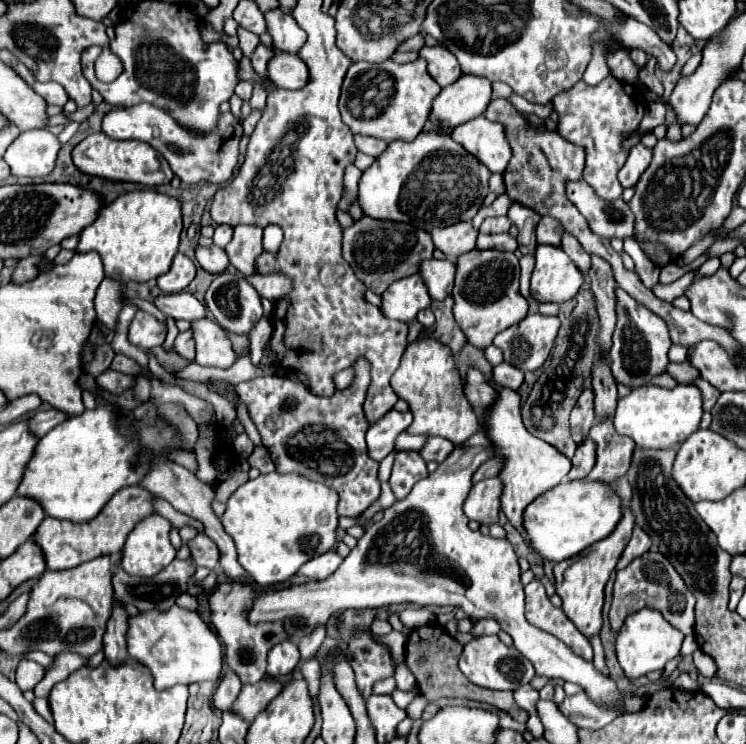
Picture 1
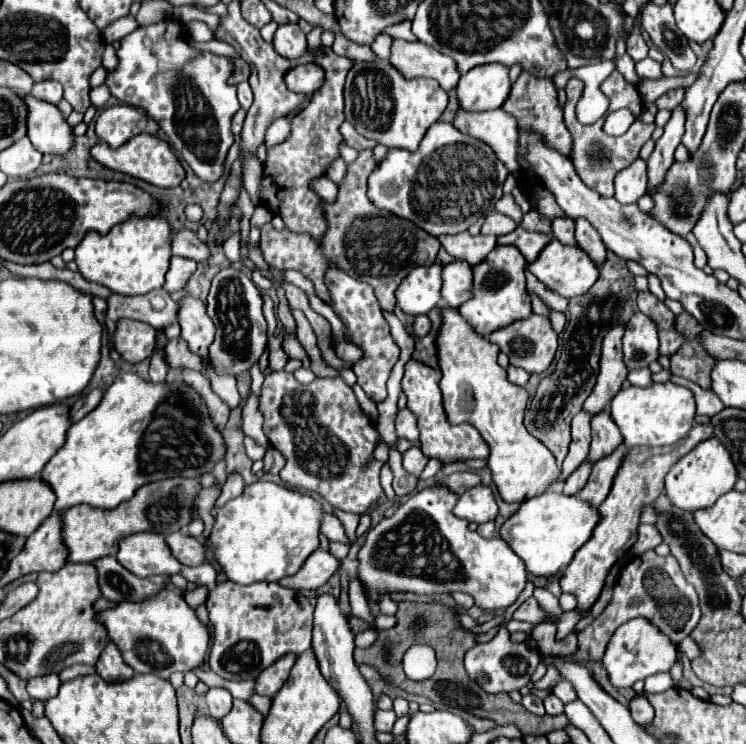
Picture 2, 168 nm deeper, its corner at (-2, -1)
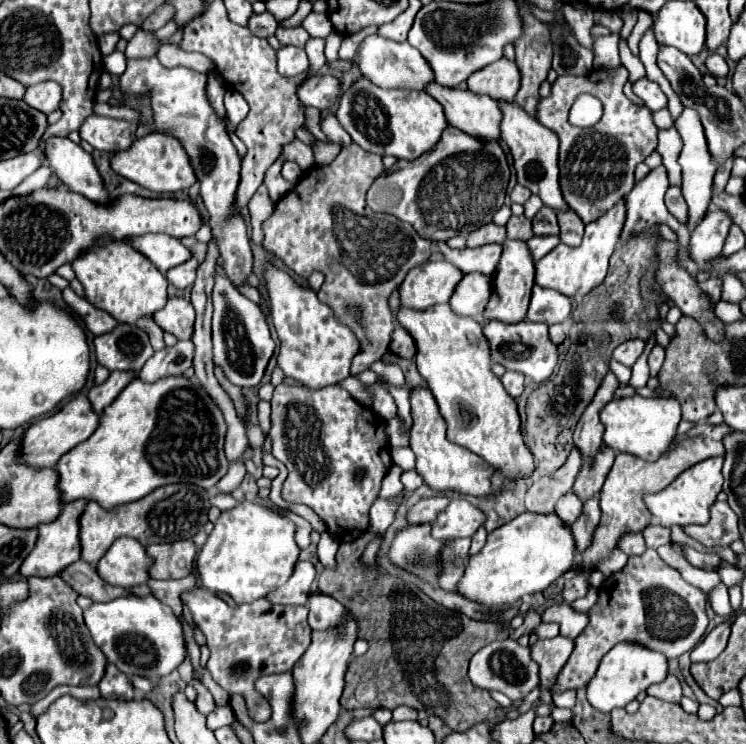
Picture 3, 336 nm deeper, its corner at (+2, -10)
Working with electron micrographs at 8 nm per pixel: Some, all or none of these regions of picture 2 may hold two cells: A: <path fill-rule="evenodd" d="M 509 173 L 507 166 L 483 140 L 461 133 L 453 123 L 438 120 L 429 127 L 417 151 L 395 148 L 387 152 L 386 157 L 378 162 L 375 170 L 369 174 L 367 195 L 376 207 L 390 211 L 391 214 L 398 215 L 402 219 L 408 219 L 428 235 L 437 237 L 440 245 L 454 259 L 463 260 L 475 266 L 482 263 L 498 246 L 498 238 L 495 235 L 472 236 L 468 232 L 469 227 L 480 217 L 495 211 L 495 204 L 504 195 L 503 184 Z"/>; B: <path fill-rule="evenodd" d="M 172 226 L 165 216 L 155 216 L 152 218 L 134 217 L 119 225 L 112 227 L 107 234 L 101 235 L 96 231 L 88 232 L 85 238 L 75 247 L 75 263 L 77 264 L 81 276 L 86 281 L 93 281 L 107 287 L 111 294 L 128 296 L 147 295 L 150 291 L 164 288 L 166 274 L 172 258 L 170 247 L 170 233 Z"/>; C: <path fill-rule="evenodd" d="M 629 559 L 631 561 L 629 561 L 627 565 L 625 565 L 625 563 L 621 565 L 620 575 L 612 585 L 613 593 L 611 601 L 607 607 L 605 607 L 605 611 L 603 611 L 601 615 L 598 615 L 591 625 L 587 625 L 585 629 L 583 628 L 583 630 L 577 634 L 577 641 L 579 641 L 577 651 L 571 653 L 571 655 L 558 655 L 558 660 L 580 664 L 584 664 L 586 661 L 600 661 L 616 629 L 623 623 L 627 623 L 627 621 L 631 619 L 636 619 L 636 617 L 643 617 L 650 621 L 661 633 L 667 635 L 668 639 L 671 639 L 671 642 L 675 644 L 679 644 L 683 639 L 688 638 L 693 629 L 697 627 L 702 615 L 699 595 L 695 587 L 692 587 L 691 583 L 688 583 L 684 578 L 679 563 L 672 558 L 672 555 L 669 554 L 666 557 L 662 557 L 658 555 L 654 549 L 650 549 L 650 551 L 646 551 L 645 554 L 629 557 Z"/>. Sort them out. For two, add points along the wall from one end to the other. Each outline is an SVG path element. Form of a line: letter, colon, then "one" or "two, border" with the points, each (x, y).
A: two, border (467, 231), (444, 233), (438, 238)
B: one
C: one

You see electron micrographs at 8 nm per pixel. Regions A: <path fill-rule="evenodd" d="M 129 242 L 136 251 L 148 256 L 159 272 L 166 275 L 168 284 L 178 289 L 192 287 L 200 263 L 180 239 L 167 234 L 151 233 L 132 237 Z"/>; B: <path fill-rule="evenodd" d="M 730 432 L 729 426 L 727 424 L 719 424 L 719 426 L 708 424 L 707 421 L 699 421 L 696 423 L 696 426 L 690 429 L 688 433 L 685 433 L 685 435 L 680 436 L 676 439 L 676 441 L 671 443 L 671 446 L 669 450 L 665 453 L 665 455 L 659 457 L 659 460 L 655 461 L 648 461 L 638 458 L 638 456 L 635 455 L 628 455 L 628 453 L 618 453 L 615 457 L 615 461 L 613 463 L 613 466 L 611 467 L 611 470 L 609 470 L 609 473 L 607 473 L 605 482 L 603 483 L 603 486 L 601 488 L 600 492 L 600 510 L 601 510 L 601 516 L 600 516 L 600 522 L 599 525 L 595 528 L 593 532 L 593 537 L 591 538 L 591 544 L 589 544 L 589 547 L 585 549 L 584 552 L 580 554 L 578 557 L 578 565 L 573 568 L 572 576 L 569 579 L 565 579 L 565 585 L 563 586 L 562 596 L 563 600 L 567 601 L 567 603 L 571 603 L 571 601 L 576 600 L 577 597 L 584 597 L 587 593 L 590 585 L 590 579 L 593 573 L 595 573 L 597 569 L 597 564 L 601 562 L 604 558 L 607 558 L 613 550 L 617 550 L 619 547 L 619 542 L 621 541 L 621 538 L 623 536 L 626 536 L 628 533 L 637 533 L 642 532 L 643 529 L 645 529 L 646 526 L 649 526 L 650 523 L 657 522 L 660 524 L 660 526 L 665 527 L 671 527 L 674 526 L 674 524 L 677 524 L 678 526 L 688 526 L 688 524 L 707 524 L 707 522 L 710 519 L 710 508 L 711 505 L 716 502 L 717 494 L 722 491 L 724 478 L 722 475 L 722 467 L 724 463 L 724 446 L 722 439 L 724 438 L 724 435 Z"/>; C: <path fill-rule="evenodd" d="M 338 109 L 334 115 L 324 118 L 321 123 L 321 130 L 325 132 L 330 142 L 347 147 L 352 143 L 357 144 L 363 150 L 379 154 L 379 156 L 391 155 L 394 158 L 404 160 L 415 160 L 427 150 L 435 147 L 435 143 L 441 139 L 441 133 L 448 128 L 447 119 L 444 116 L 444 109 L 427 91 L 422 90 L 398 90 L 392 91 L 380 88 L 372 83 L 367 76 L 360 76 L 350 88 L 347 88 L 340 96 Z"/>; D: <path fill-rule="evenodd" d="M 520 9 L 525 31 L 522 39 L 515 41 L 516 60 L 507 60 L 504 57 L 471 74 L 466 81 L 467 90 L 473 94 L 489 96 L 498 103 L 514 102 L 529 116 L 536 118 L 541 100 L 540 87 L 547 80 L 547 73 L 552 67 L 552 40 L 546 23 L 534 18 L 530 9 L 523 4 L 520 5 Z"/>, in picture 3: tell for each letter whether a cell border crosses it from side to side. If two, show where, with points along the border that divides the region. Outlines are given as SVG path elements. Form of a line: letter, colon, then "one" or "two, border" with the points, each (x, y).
A: two, border (192, 257), (171, 267), (166, 274)
B: two, border (723, 457), (707, 457), (681, 471), (658, 491), (650, 492), (644, 503), (653, 520)
C: two, border (334, 114), (338, 123), (350, 135), (353, 142)
D: two, border (513, 61), (516, 63), (520, 76), (519, 86), (513, 101)

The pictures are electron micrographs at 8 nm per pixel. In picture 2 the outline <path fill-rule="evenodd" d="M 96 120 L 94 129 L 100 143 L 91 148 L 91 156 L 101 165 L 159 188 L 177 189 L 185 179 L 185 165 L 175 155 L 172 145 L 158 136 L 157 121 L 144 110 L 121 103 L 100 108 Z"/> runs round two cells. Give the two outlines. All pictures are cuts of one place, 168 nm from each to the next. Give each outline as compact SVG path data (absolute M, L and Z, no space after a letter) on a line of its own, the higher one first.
M126 104L100 108L95 134L113 148L119 148L139 134L158 134L158 123L147 112Z
M139 134L119 148L113 148L108 143L100 140L100 143L91 148L91 156L112 171L142 179L142 181L152 183L152 185L159 188L177 189L186 175L185 165L175 155L172 145L167 140L161 139L158 134Z

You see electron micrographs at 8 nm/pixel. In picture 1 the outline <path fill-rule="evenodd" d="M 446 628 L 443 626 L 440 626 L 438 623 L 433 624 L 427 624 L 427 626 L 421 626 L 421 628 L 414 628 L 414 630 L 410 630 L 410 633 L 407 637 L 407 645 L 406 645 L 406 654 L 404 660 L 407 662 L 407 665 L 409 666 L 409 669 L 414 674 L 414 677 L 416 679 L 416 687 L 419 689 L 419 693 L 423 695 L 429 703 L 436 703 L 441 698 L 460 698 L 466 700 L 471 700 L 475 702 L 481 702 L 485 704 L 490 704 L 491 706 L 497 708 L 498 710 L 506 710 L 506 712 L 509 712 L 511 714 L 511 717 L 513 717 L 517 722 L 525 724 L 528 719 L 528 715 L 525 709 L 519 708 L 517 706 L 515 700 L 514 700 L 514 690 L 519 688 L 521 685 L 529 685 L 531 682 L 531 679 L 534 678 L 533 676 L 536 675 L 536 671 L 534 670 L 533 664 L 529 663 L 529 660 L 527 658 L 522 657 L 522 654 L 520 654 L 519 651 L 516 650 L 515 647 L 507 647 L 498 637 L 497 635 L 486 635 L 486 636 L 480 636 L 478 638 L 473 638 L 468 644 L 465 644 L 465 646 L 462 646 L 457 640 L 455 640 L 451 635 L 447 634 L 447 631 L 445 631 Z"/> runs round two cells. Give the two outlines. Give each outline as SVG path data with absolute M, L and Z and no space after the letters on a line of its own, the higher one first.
M438 623L427 624L427 626L421 626L421 628L414 628L410 630L407 637L406 654L404 660L407 662L409 669L414 674L416 679L416 687L419 689L419 693L423 695L429 703L436 703L441 698L460 698L471 700L475 702L481 702L490 704L498 710L506 710L511 714L517 722L525 724L528 719L528 715L525 709L519 708L514 700L514 691L511 690L493 690L486 689L480 686L476 686L466 678L461 670L458 668L458 661L462 653L462 645L455 640L451 635L447 634L446 628L440 626Z
M497 635L473 638L468 644L462 646L458 668L472 684L493 690L514 691L521 685L529 685L536 675L533 664L522 657L515 647L507 647Z

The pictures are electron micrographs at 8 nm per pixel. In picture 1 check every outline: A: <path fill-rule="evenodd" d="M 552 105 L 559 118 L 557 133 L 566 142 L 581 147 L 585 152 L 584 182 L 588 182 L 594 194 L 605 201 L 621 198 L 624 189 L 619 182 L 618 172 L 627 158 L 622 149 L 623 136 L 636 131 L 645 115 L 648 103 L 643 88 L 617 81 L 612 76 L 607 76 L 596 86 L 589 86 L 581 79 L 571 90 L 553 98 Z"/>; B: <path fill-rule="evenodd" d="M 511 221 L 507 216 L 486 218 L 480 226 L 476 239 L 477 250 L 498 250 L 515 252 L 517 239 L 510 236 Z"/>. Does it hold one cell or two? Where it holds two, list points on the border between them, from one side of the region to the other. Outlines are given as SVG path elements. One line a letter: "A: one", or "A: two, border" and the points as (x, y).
A: one
B: two, border (479, 232), (490, 234), (507, 233)

